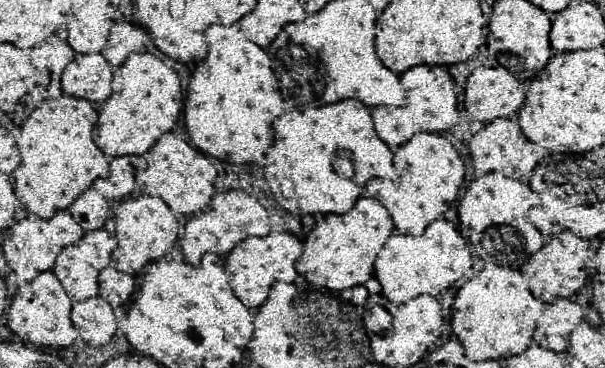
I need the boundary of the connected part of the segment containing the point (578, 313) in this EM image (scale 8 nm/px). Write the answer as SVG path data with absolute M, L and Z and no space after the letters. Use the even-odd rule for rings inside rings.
M560 298L552 304L546 304L540 316L540 322L534 332L534 342L540 348L550 348L550 350L566 350L568 346L568 336L572 328L576 328L582 322L584 310L580 304Z

